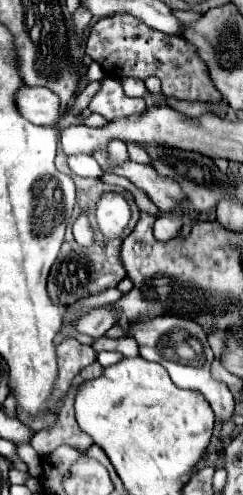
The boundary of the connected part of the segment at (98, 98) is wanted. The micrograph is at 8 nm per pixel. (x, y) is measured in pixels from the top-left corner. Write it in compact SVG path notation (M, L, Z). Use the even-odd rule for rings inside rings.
M105 78L101 90L93 96L89 110L105 116L107 120L117 120L129 114L141 114L145 110L145 100L125 96L119 80Z

